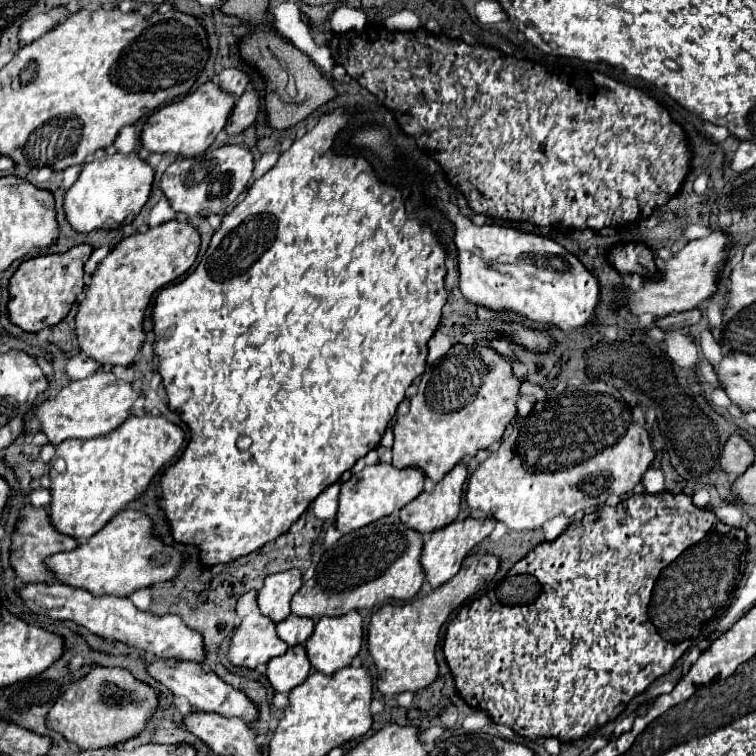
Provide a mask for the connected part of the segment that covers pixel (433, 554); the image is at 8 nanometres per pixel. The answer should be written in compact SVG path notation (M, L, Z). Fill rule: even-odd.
M466 517L464 521L452 521L442 529L436 529L432 535L428 535L426 543L424 543L424 551L422 551L422 567L426 571L426 579L430 581L432 587L438 587L442 583L446 583L448 579L452 579L462 565L462 559L466 557L466 553L476 547L484 537L488 537L492 533L496 525L496 519L488 517L488 519L476 519L476 517Z

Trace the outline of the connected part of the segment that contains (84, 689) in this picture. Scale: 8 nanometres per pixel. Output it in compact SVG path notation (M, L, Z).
M94 665L52 705L46 725L80 749L106 749L140 735L158 711L158 703L160 693L152 685L136 679L128 669Z

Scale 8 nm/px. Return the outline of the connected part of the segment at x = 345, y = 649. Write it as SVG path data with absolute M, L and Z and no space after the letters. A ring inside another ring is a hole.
M350 611L340 617L320 617L312 637L306 641L306 651L312 667L324 675L332 675L334 671L348 667L362 647L362 637L364 637L362 627L364 627L364 621L358 611Z

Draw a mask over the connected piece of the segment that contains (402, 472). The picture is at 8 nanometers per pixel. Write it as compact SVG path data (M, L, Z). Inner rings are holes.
M380 461L374 465L366 465L360 475L352 475L346 483L342 483L340 507L336 515L338 529L342 533L350 533L384 515L390 515L394 509L402 509L406 503L410 503L414 497L422 493L424 481L426 475L416 467L398 469L392 463L380 463Z

